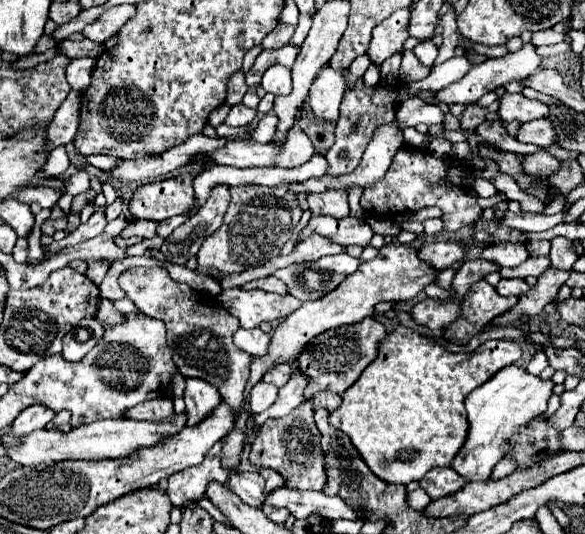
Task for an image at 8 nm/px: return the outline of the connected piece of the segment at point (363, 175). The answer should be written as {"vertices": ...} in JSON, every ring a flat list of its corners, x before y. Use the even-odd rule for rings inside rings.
{"vertices":[[396,120,388,126,382,126,376,130,376,136,368,144,360,164,354,172,342,174,342,176,322,176,322,178,310,178,302,184,296,184,296,192,326,192,326,190,348,190,352,186,358,186,362,190,374,186,384,178,384,174,390,168,392,156,396,150,404,144,402,132,398,130]]}

